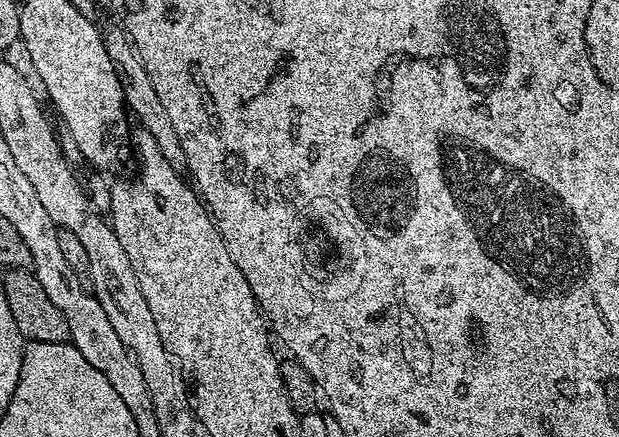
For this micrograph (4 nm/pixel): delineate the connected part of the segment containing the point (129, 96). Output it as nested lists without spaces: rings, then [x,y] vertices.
[[[117,24],[104,29],[102,40],[104,48],[107,50],[108,58],[112,60],[112,64],[115,66],[120,89],[123,90],[126,109],[132,114],[132,117],[134,114],[137,118],[141,124],[139,125],[140,129],[151,134],[151,138],[155,140],[156,148],[170,164],[171,168],[175,169],[177,173],[182,173],[186,169],[186,155],[183,154],[183,148],[179,143],[175,126],[172,125],[167,110],[164,109],[163,104],[159,101],[159,96],[155,93],[155,86],[152,85],[151,78],[148,77],[142,60],[138,58],[132,41],[126,35],[124,29]]]

